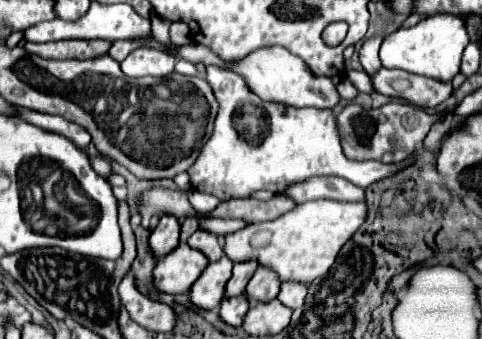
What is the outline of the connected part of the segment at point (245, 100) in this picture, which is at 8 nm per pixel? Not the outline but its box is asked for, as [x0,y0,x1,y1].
[188,66,414,200]

